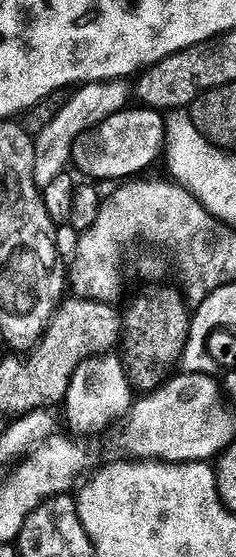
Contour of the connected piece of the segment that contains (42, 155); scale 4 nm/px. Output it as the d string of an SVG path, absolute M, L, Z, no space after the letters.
M126 79L84 84L74 92L76 93L69 102L54 116L40 134L36 135L34 141L36 146L34 183L40 189L44 190L55 178L64 175L65 166L66 164L68 166L72 157L73 147L81 136L114 114L125 111L133 98L132 87Z

